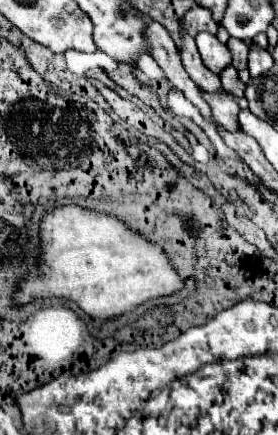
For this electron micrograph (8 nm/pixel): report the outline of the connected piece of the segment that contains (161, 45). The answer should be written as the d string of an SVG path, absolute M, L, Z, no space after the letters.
M143 16L147 22L147 30L145 30L145 38L149 40L151 44L151 56L155 58L155 62L163 68L163 72L167 74L169 82L173 82L175 88L179 88L183 92L183 96L193 104L197 106L197 110L201 112L201 116L205 116L209 120L211 116L211 108L209 104L205 104L201 92L199 92L199 86L189 78L189 74L185 72L183 64L181 64L181 56L179 56L179 50L173 42L173 38L169 36L169 32L155 20Z

